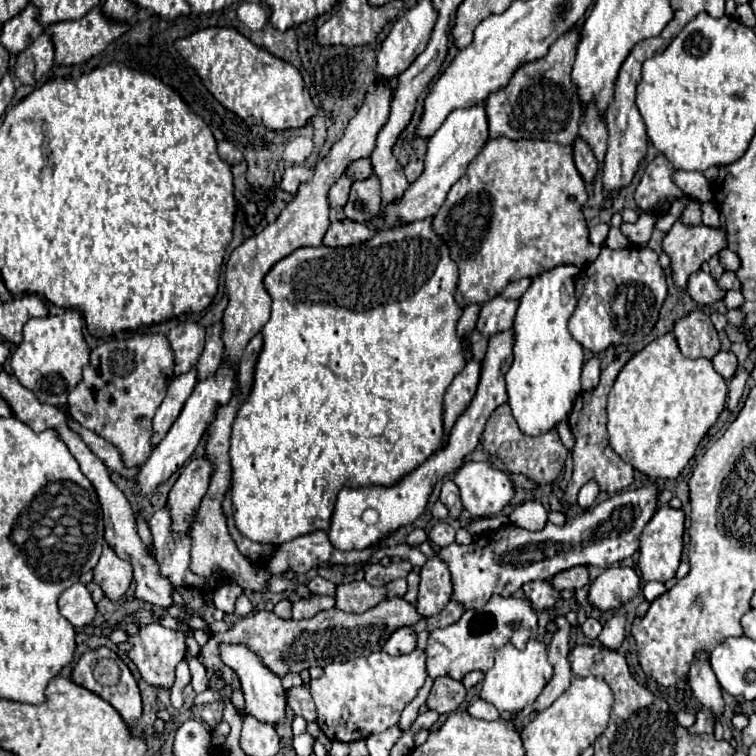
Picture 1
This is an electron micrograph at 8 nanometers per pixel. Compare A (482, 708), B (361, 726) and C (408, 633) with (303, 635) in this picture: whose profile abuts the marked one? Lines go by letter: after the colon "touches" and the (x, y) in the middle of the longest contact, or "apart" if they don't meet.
A: apart
B: touches (353, 657)
C: touches (395, 630)

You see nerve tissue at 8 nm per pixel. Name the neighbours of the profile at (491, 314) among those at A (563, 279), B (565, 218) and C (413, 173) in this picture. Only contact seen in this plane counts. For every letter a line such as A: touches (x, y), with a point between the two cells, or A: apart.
A: touches (515, 314)
B: touches (490, 297)
C: apart

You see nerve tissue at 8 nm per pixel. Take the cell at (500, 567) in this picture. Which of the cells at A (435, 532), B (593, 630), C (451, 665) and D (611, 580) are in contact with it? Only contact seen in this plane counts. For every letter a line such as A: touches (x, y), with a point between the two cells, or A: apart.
A: touches (446, 546)
B: apart
C: touches (489, 599)
D: touches (609, 566)

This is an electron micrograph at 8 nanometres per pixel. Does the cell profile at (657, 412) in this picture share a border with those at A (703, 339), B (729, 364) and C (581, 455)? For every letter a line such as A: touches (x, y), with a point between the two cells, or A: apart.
A: touches (684, 354)
B: touches (718, 372)
C: touches (606, 419)

